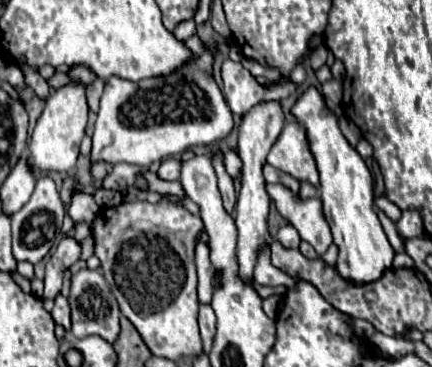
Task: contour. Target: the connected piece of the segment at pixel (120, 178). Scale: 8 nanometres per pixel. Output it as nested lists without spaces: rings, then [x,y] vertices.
[[[117,164],[113,168],[113,172],[103,180],[103,188],[115,188],[115,184],[121,184],[121,188],[127,188],[127,186],[135,186],[137,182],[137,188],[139,190],[145,190],[145,180],[139,178],[139,172],[143,168],[137,168],[137,166],[131,166],[131,164]]]

